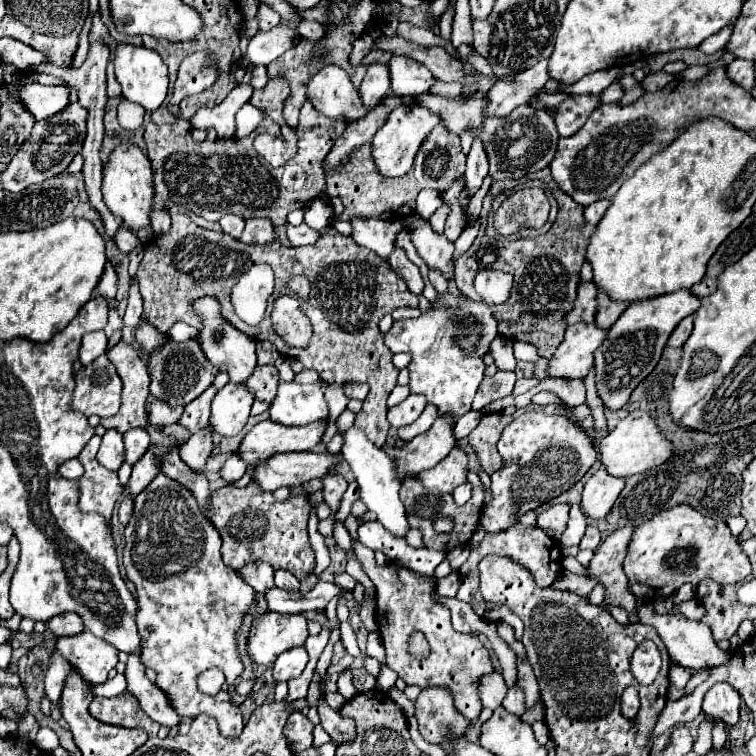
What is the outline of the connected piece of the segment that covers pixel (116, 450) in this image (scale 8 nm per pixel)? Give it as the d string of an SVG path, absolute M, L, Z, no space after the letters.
M107 430L97 454L97 460L109 468L109 470L119 470L121 464L125 462L125 450L123 450L123 436L117 434L117 430Z

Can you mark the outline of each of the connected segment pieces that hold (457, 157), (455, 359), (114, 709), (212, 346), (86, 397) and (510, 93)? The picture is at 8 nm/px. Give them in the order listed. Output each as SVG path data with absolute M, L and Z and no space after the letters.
M437 124L429 138L421 144L413 170L409 170L409 174L401 178L381 178L369 154L371 154L369 144L357 148L345 170L337 170L337 174L327 176L327 196L331 200L337 220L349 220L351 216L401 220L413 212L413 198L423 188L445 192L451 186L451 182L465 172L465 154L461 152L459 138L453 138L453 134L445 134L445 126L441 124Z
M479 270L473 280L475 290L483 296L483 302L459 300L451 294L439 294L435 310L419 316L417 320L401 320L385 334L385 346L391 352L411 352L411 394L423 394L429 404L437 406L439 414L451 414L459 420L471 410L471 400L483 380L485 364L483 356L489 350L491 340L497 336L497 320L491 316L489 306L509 300L513 276L507 272Z
M123 692L115 698L95 698L95 702L89 706L89 712L93 718L105 724L121 726L121 728L143 728L147 736L157 736L157 722L149 722L145 718L145 712L141 710L137 698L133 694Z
M201 298L195 304L197 314L203 318L205 328L201 330L201 334L197 336L201 342L201 348L205 352L205 356L209 358L209 362L213 362L219 370L227 372L231 376L231 382L245 382L255 366L257 366L257 356L255 356L255 340L241 334L237 328L231 328L227 322L223 322L223 318L219 316L219 302L215 298Z
M105 354L75 374L71 406L75 412L85 416L97 414L99 418L109 418L119 412L121 378Z
M541 60L533 68L515 74L515 80L497 80L489 90L489 114L505 118L519 104L529 104L549 80L545 78L547 62Z

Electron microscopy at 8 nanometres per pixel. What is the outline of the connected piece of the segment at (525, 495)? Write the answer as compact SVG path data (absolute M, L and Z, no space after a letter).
M525 412L523 416L515 418L503 430L503 434L497 442L497 448L499 448L499 454L505 458L505 466L501 470L497 470L497 474L491 476L491 496L493 498L489 504L483 506L481 528L487 534L499 534L499 532L509 530L511 526L515 526L519 522L519 518L525 512L535 510L537 506L541 506L541 504L557 498L559 494L567 492L569 488L573 488L597 460L597 450L585 432L575 428L575 424L569 422L565 416L557 416L557 414L549 416L543 412Z

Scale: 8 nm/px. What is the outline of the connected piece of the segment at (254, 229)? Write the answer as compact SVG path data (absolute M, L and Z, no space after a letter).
M269 218L245 220L245 230L243 230L239 240L245 242L245 244L269 244L269 242L275 242L271 220Z

